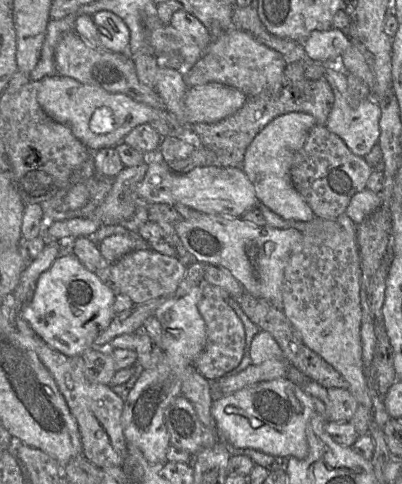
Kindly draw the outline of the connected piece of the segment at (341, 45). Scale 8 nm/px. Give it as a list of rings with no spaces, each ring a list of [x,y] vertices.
[[[332,27],[312,31],[302,45],[311,59],[328,62],[342,57],[349,46],[349,39],[342,30]]]

